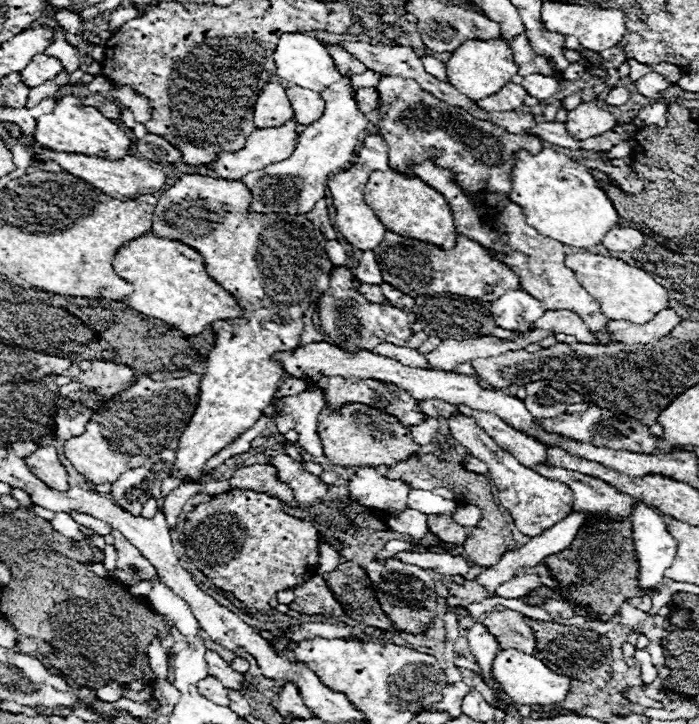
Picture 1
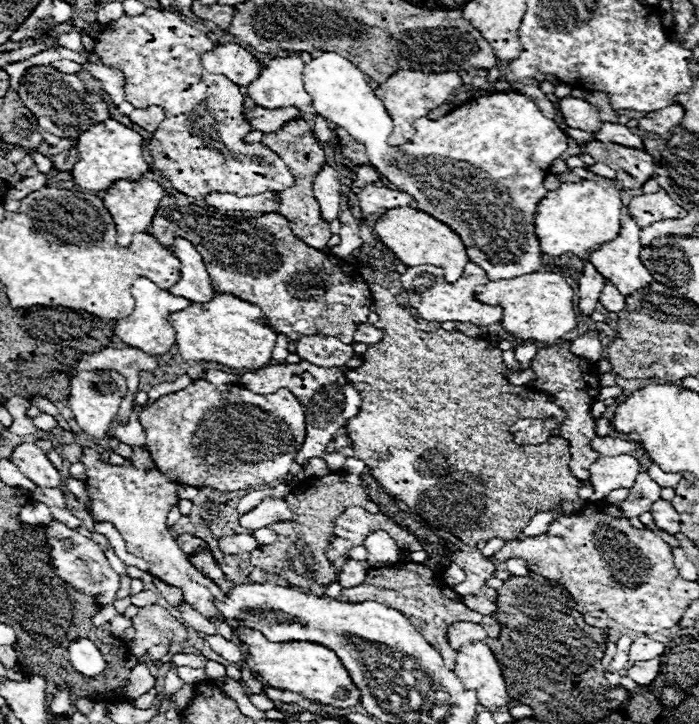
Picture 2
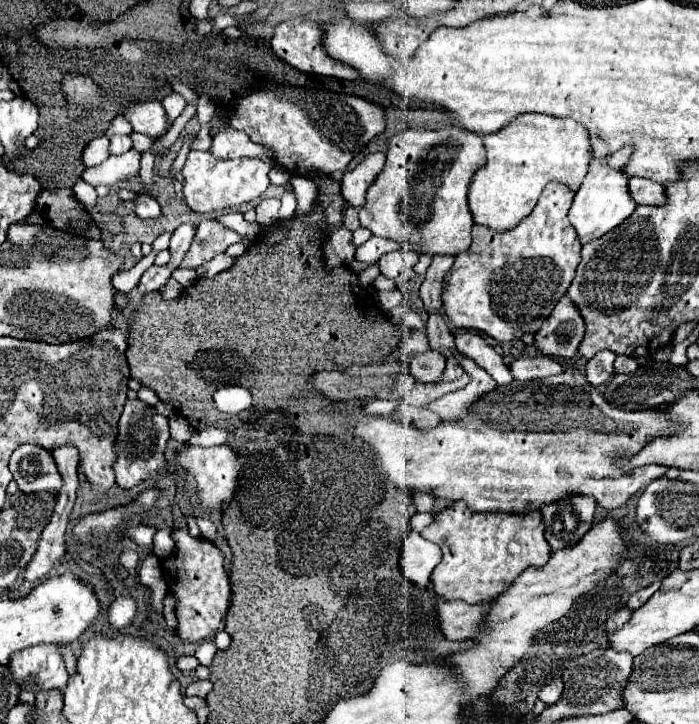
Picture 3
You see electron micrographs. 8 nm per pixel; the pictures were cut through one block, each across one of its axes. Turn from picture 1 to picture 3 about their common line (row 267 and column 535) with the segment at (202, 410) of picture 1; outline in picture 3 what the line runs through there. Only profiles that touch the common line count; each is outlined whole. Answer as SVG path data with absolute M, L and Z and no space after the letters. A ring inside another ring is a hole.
M550 182L536 208L514 228L496 232L488 226L472 226L472 244L466 252L454 258L454 264L444 278L442 308L456 328L474 328L490 334L494 340L510 342L524 334L536 334L540 324L550 316L556 302L566 294L580 264L580 248L576 230L568 222L568 208L574 200L574 190L562 182Z

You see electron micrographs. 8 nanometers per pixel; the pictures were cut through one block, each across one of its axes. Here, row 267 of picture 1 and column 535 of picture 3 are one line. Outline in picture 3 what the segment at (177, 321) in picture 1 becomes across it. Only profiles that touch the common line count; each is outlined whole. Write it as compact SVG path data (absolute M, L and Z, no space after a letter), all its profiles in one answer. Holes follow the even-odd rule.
M520 114L502 130L482 136L486 164L476 170L468 186L468 206L476 224L490 226L498 232L514 228L526 218L542 188L552 182L566 182L572 188L582 184L590 164L590 142L586 128L574 120L552 118L546 114Z

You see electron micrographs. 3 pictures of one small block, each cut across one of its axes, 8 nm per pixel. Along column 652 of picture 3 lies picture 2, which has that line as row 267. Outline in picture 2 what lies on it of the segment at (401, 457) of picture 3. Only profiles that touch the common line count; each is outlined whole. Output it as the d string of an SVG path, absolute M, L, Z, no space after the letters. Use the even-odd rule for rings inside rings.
M474 262L466 264L462 278L456 282L446 282L442 268L428 266L428 264L408 268L400 276L400 282L402 282L402 286L412 286L412 288L406 288L406 292L410 296L410 306L416 308L420 318L424 318L428 322L470 322L474 326L490 326L490 324L502 320L502 308L482 304L474 298L474 288L488 282L486 272Z

